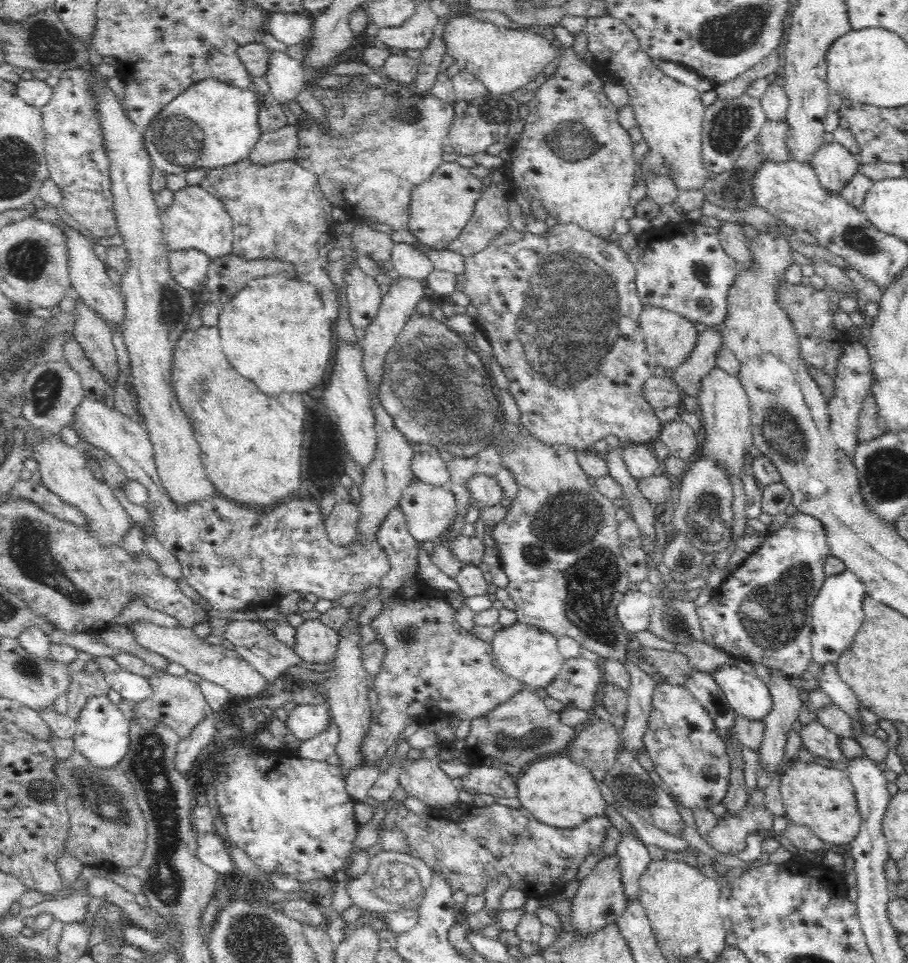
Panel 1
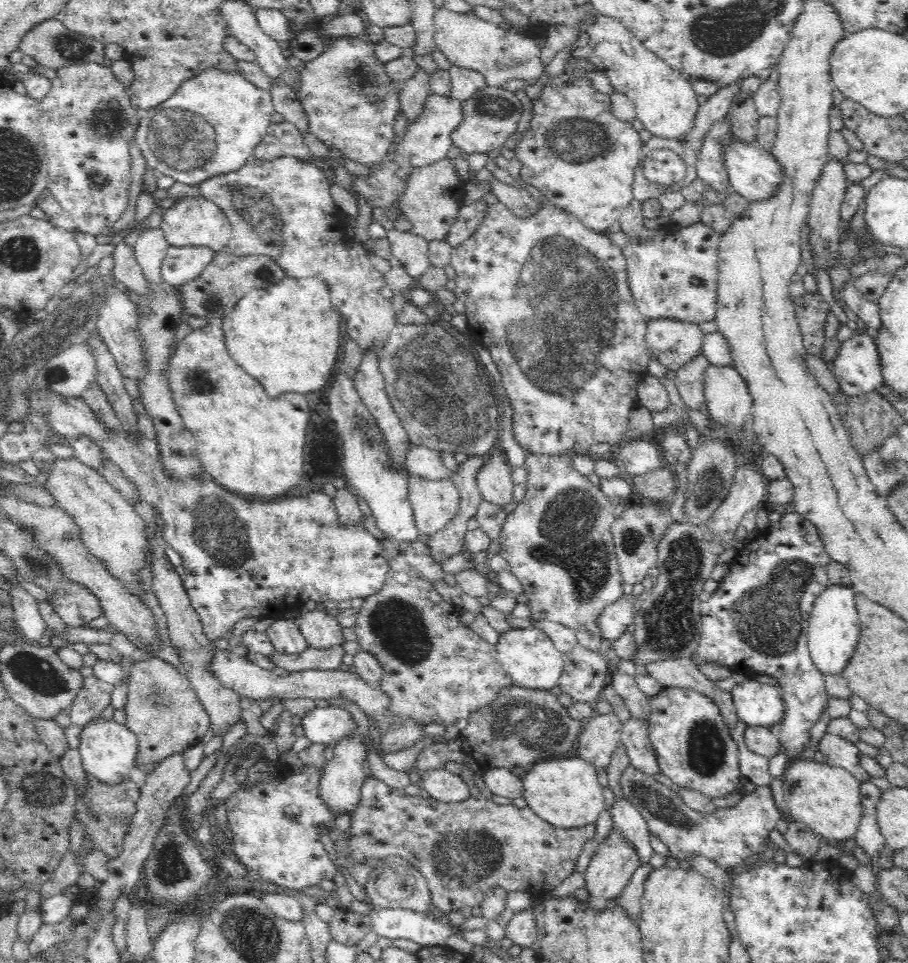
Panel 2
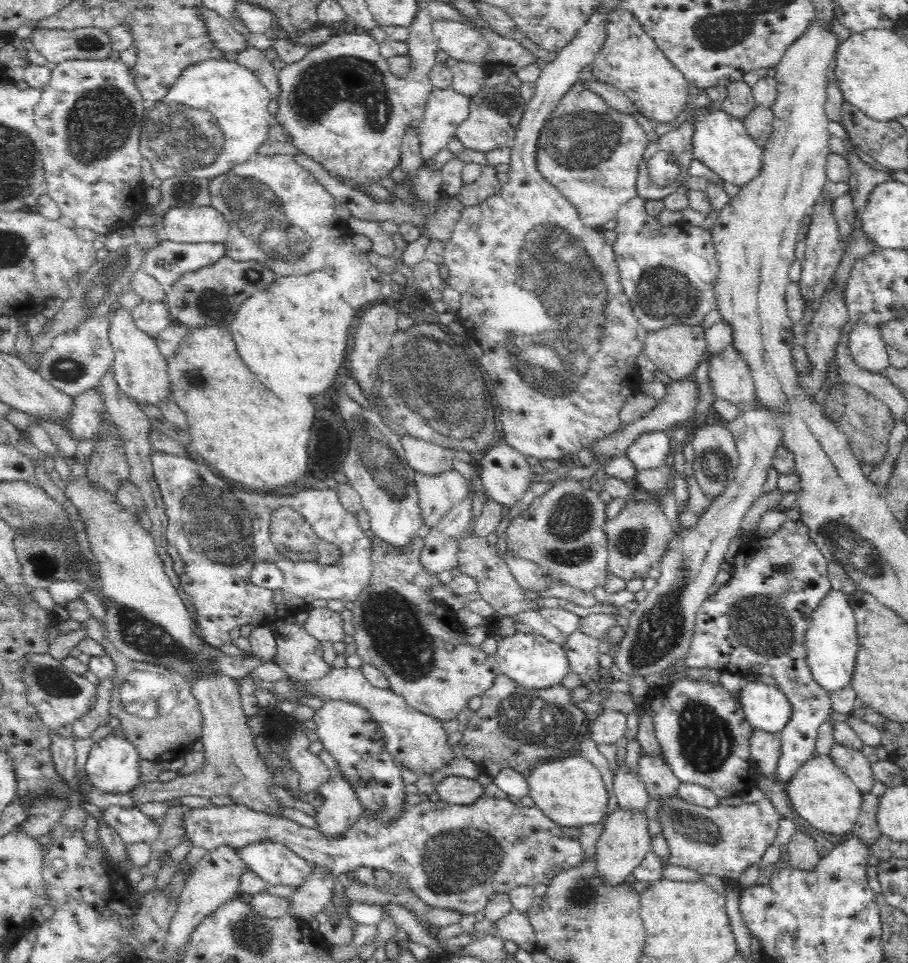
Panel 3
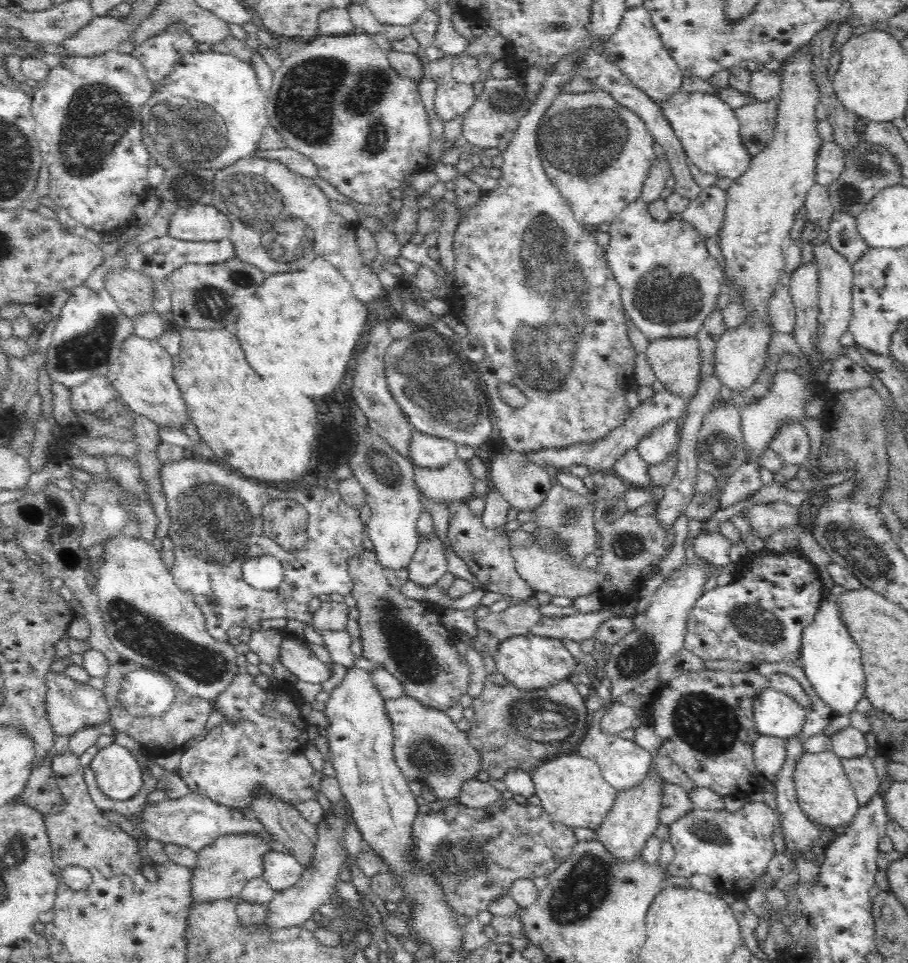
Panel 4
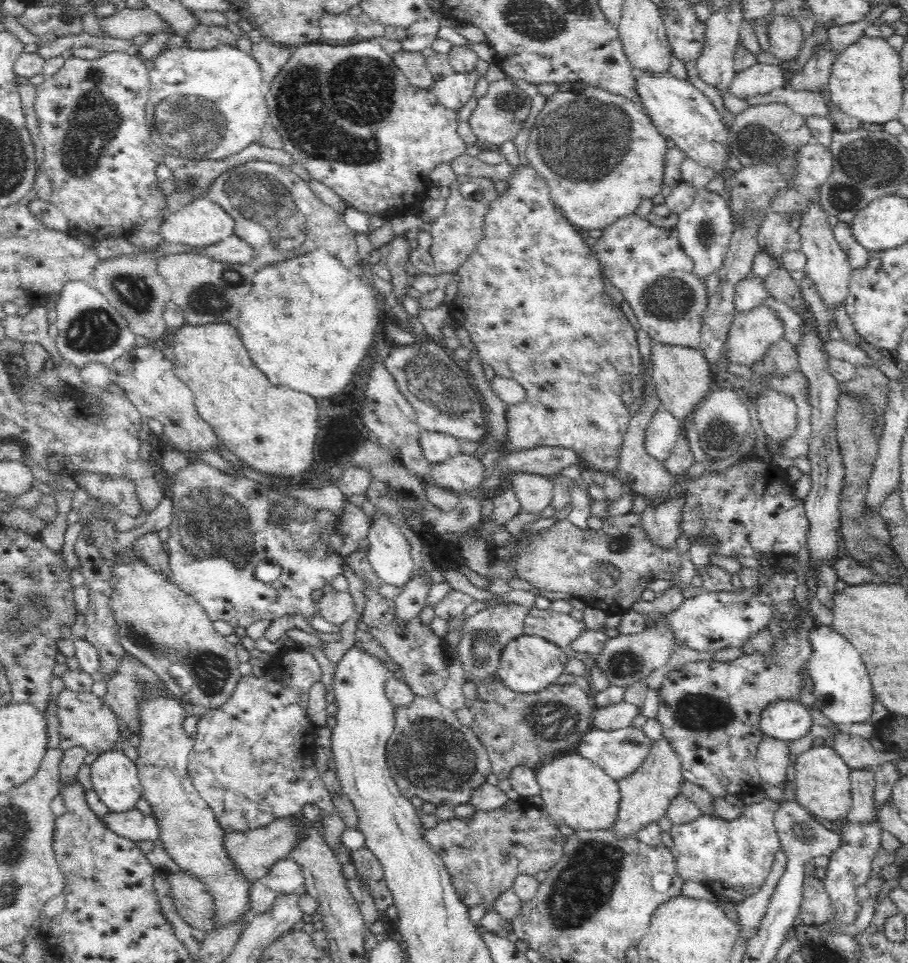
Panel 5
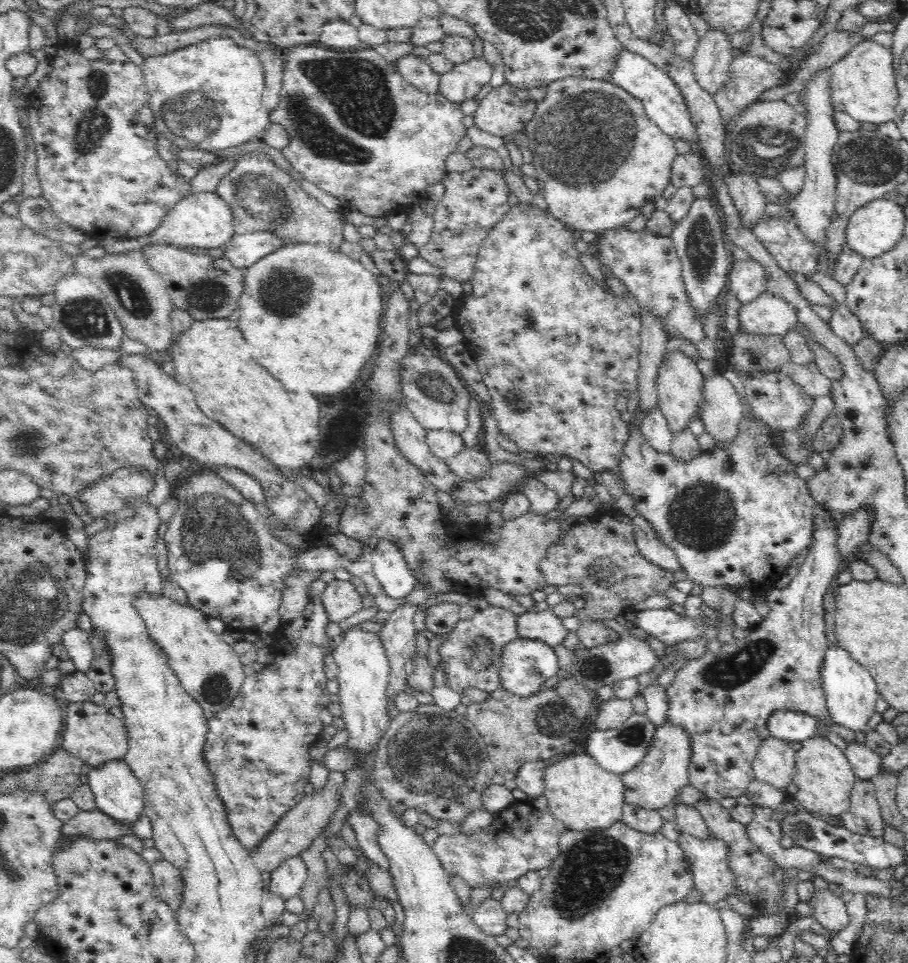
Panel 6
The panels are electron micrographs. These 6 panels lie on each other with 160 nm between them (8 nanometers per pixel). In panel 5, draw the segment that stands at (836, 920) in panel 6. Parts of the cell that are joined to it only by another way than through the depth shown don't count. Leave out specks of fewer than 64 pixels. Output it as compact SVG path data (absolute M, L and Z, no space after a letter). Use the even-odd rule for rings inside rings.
M805 874L803 885L803 900L799 908L799 916L805 925L820 926L834 916L830 905L830 897L824 888L822 880L814 875Z

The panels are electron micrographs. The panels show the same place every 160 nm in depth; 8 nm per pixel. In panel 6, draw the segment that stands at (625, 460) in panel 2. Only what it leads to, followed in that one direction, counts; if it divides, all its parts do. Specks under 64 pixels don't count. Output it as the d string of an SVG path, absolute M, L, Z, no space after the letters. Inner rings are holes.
M657 407L650 409L639 422L639 431L649 447L666 454L671 450L673 432L666 417Z

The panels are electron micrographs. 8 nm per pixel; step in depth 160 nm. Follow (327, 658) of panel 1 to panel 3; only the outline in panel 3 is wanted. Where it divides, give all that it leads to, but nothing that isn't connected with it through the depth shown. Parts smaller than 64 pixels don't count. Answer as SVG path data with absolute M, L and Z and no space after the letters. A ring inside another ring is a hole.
M313 608L303 624L306 632L320 642L342 642L345 634L342 629L340 611L325 608Z

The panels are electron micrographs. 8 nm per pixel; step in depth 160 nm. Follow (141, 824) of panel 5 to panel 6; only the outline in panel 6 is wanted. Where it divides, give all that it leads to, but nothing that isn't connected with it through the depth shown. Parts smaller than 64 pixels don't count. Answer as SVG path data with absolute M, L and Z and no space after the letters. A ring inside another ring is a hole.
M94 809L90 812L80 811L74 818L63 824L61 834L57 838L53 854L74 844L78 838L87 838L94 842L116 840L125 834L134 835L133 826L120 826L108 815Z

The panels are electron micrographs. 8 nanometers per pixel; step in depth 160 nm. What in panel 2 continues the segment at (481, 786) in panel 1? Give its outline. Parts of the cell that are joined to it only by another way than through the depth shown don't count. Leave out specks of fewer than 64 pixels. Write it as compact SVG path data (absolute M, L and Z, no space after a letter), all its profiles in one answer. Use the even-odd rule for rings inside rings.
M504 767L484 769L482 780L485 788L494 795L511 800L523 796L522 776Z

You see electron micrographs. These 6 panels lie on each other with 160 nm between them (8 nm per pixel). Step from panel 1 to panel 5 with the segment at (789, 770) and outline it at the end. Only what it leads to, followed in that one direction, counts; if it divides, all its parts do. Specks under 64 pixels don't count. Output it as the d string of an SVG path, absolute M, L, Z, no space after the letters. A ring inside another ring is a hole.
M822 745L796 757L794 763L796 801L814 817L842 820L852 810L851 768L832 748Z

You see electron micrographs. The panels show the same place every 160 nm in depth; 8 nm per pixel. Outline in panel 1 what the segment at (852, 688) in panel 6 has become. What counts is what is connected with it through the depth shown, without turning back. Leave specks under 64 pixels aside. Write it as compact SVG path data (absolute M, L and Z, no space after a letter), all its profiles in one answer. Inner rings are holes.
M851 570L827 575L812 604L811 647L814 662L818 664L839 662L853 638L858 634L865 612L863 602L867 598L864 583Z

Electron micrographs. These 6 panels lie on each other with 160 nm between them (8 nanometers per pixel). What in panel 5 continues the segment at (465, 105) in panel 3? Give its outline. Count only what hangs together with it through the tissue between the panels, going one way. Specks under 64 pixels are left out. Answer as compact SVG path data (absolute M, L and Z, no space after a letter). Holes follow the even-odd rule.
M478 71L452 73L433 83L432 91L442 106L448 107L448 110L458 111L474 96L476 80L480 76Z

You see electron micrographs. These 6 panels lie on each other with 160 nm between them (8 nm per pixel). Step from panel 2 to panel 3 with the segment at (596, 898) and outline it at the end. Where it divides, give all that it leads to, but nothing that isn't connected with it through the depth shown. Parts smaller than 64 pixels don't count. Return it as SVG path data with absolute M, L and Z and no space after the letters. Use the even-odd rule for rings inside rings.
M618 807L615 812L605 818L604 830L596 845L596 870L598 876L609 887L624 882L629 874L633 874L644 857L651 851L651 835L648 834L647 816L645 812L623 810Z

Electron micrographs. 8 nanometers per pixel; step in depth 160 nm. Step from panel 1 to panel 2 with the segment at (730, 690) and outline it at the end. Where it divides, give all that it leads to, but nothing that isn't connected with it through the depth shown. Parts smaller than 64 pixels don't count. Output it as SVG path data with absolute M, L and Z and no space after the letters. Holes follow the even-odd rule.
M753 676L732 688L731 696L737 716L747 726L772 727L783 721L785 703L775 686L761 684Z

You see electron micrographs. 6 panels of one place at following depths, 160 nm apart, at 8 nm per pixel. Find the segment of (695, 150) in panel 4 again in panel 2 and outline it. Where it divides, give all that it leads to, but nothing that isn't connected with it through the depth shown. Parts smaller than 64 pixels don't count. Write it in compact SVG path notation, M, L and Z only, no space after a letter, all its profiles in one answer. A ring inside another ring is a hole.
M732 138L722 144L725 153L725 166L729 172L731 190L744 197L749 203L769 199L781 186L782 168L770 151L756 143L743 143Z

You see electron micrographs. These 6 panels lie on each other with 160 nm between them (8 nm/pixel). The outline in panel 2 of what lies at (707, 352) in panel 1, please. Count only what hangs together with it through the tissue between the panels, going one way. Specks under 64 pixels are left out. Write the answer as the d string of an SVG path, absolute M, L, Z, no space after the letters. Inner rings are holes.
M700 352L682 368L676 371L674 384L684 401L692 410L704 409L704 375L711 362Z

